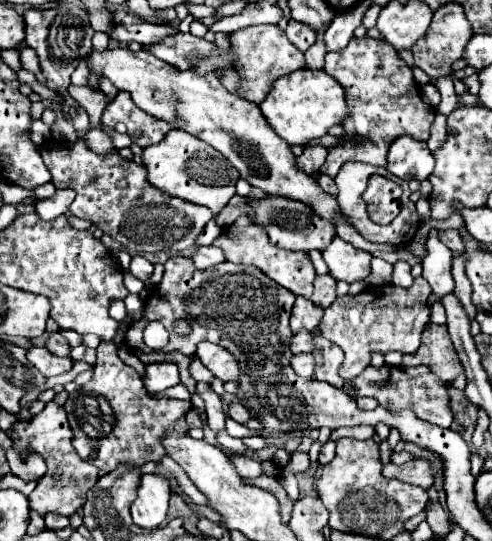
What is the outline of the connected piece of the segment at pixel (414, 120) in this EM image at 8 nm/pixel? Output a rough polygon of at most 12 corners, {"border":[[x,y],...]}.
{"border":[[383,40],[325,56],[349,114],[317,174],[387,166],[395,138],[427,140],[435,110]]}

